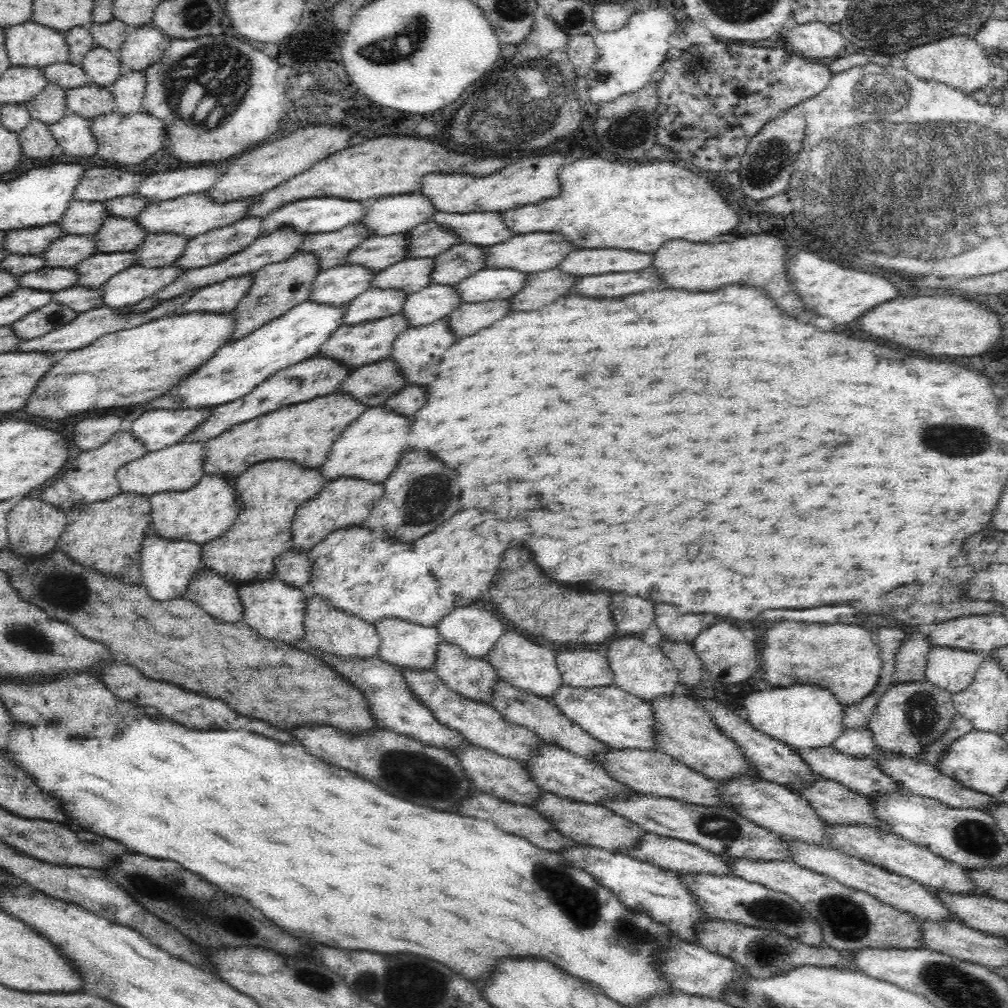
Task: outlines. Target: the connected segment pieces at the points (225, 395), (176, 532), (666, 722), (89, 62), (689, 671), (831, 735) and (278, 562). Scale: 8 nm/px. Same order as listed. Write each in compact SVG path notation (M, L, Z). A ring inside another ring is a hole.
M315 300L301 302L286 314L272 319L244 338L228 343L178 388L150 402L156 409L200 408L228 404L252 392L264 379L296 363L315 357L322 345L344 325L347 304L322 304Z
M204 475L191 489L162 490L150 496L151 528L162 538L178 538L202 546L224 534L238 518L234 490L221 475Z
M670 695L667 697L654 697L649 703L652 718L654 718L653 730L656 732L652 736L654 750L668 754L680 764L689 766L692 770L703 774L706 778L710 778L713 781L730 780L734 776L744 776L744 774L759 778L758 774L750 769L744 753L740 753L739 747L718 731L718 728L712 723L712 717L708 715L708 711L702 709L698 701L685 695Z
M94 46L89 50L80 66L90 77L90 82L102 88L109 88L125 71L118 52L103 46Z
M661 636L658 645L680 672L679 682L686 686L697 686L702 678L700 674L702 664L691 645L685 641L672 642Z
M794 684L786 688L754 692L744 700L744 708L748 710L747 721L756 730L785 742L791 748L814 749L831 746L834 739L845 729L845 707L832 692L818 685Z
M291 549L275 560L275 577L290 586L300 588L310 582L312 576L312 561L308 559L310 552Z

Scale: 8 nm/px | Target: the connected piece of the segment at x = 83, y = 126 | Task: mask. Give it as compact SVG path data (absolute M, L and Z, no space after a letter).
M67 112L58 122L48 125L52 136L59 145L59 152L70 156L94 156L98 151L98 143L90 128L90 119Z

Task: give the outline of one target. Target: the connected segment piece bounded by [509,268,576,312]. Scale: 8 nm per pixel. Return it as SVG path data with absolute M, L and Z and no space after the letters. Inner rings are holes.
M558 268L540 272L540 274L529 274L526 286L517 295L509 298L511 308L520 312L540 310L552 304L556 298L570 294L574 284L576 284L576 278L560 272Z

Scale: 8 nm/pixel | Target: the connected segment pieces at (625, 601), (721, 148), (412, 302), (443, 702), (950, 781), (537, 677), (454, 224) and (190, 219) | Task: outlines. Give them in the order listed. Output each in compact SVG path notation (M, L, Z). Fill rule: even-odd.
M620 592L612 596L612 616L618 630L626 634L643 634L655 622L654 604Z
M721 39L713 44L693 45L679 58L666 63L664 78L658 82L660 106L657 108L657 144L670 148L676 156L680 156L680 162L698 171L738 171L744 148L758 130L766 122L774 120L780 112L801 105L803 101L826 90L833 82L833 76L826 64L812 62L789 49L738 45Z
M432 283L408 295L401 312L410 326L418 328L448 317L462 303L456 285Z
M401 667L399 670L400 675L403 676L404 681L407 683L407 688L416 697L416 701L424 703L428 710L432 712L432 715L436 717L438 723L458 731L469 744L481 746L509 759L522 761L532 754L534 746L546 743L540 740L538 735L534 734L532 730L506 722L504 717L492 705L470 700L454 692L446 686L444 680L434 670L416 670L415 668Z
M875 746L873 754L870 758L876 761L878 769L884 771L886 775L896 781L896 785L900 790L906 793L912 793L916 796L933 798L934 800L944 803L955 809L978 809L984 810L988 804L994 804L995 797L988 794L976 792L976 790L969 789L956 779L950 778L948 775L943 775L938 769L928 763L924 763L920 759L910 758L905 754L897 754L897 752L888 752L881 750Z
M504 631L488 650L486 660L494 667L497 677L516 689L525 690L536 696L550 699L563 683L556 666L554 650L548 646L532 644L528 636L520 631Z
M502 211L470 212L465 214L444 213L434 215L431 220L446 224L459 234L462 242L491 247L510 240L514 235L503 221Z
M196 192L186 194L172 200L162 202L152 202L136 217L136 221L144 227L148 233L171 232L172 234L183 234L194 238L199 234L204 234L209 230L214 230L222 226L232 225L240 220L248 218L251 206L261 197L261 194L248 196L248 198L238 198L230 202L216 202L207 192Z

